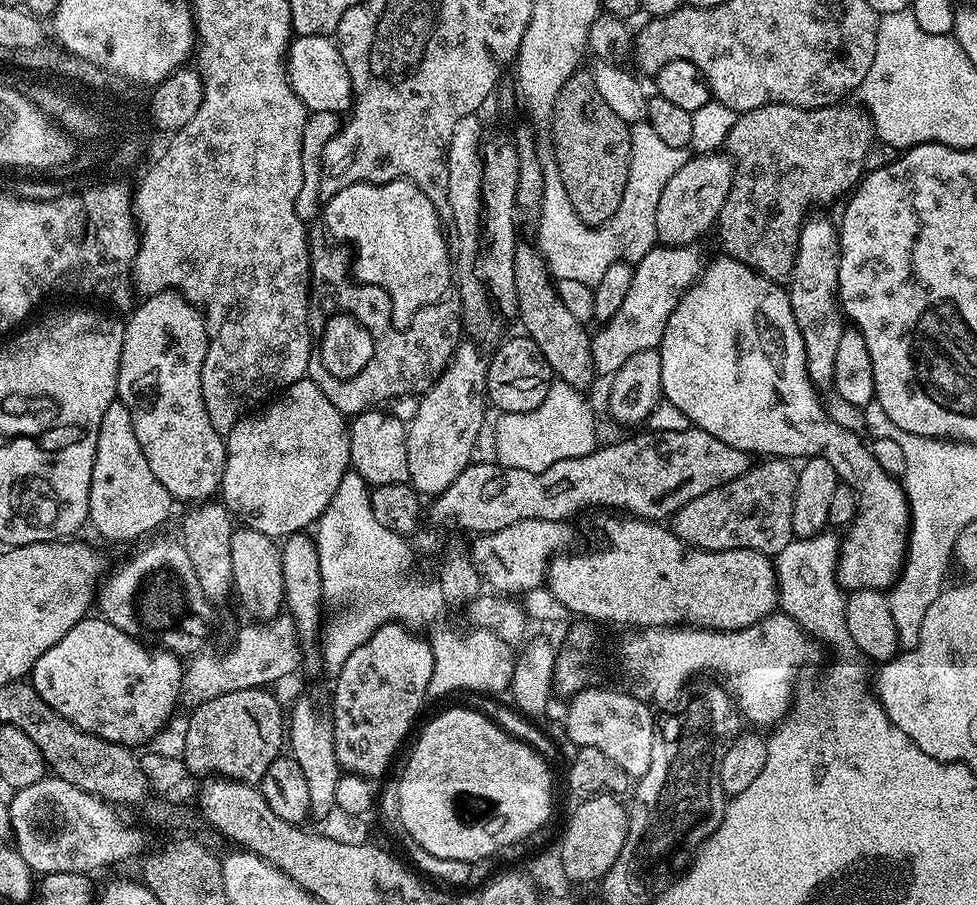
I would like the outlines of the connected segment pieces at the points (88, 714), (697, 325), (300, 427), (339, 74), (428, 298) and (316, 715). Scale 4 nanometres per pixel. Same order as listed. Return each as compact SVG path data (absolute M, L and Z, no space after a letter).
M96 614L80 620L58 646L50 646L30 673L32 688L62 718L133 750L163 730L181 699L183 682L181 657L136 640Z
M720 254L717 260L709 259L699 278L689 286L686 294L674 306L674 312L666 322L666 330L660 339L660 361L662 362L662 386L660 391L663 399L672 404L682 414L686 414L689 425L693 428L706 430L706 434L714 434L714 438L726 442L726 446L734 446L738 450L755 454L760 458L807 458L810 456L821 456L830 462L838 470L838 476L843 483L850 485L856 492L856 507L858 514L847 525L840 541L840 557L836 563L836 579L840 581L841 588L845 590L855 590L858 588L878 588L887 590L895 584L900 577L900 569L904 566L904 554L908 550L908 525L910 517L908 514L908 499L904 493L904 485L897 477L886 474L882 466L874 458L871 447L867 443L863 444L861 437L850 430L843 429L842 426L831 420L828 416L827 407L821 402L821 393L812 385L812 379L808 377L806 370L806 352L802 346L802 334L798 334L798 322L794 322L794 310L790 310L790 298L787 291L777 281L767 280L750 266L738 262L734 257L727 254Z
M305 378L294 382L271 402L242 417L229 430L226 466L220 483L222 503L243 527L259 530L273 538L293 536L296 532L311 529L330 504L330 498L334 498L338 482L342 482L350 470L349 431L350 424L344 413L336 409L326 394L322 394L315 380Z
M296 36L290 43L286 57L288 83L306 109L311 112L346 114L355 100L349 70L341 50L329 36Z
M406 179L391 180L391 182L384 184L372 184L364 181L356 182L350 186L346 186L344 190L340 190L340 192L333 195L333 197L327 199L323 205L322 224L329 237L337 243L349 244L351 249L354 251L350 266L353 279L356 280L357 283L378 286L380 289L386 290L387 296L391 298L391 322L395 329L406 329L411 327L411 324L415 320L416 316L419 315L421 309L423 309L426 305L432 305L439 300L445 299L445 296L449 293L447 290L450 286L452 272L454 276L454 270L453 267L452 270L450 268L448 244L442 232L442 224L440 222L438 212L440 212L439 207L433 202L433 200L429 198L429 196L426 195L416 183Z
M304 696L296 705L286 720L286 744L290 749L293 760L298 762L302 769L302 775L306 778L306 787L310 790L309 813L313 817L327 818L330 810L336 807L335 795L342 769L334 754L334 730L332 718L327 711L316 708L316 704L310 697Z

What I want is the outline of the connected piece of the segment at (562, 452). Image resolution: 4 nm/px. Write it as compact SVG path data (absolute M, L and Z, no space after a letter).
M553 379L546 396L529 412L501 412L496 420L495 463L503 468L521 468L541 472L554 462L582 458L598 446L596 420L592 408L584 401L585 393L566 382Z

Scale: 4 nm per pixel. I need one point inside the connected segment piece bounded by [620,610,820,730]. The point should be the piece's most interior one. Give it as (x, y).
(758, 664)

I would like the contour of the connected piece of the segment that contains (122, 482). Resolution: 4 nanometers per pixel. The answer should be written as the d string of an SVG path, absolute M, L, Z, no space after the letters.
M120 399L112 400L102 418L102 426L98 426L98 446L90 478L90 524L96 527L98 535L108 540L136 540L166 523L172 507L172 495L154 478L154 474L150 474L150 462L146 462L144 448L138 446L138 434L134 434L134 422L130 422L130 410L126 410Z

